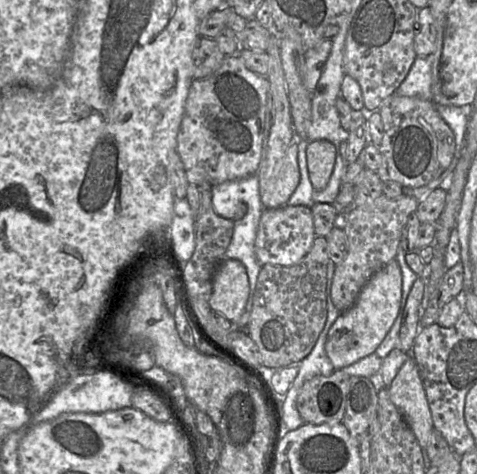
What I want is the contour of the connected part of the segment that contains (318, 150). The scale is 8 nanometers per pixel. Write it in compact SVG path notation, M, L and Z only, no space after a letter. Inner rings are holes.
M328 140L309 141L306 148L309 178L315 190L326 188L336 162L336 147Z

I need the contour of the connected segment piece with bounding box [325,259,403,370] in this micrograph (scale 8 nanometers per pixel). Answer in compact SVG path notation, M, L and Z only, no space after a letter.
M394 259L365 284L353 306L346 312L341 312L335 320L327 335L325 352L336 370L341 370L375 353L399 312L402 281L400 265Z

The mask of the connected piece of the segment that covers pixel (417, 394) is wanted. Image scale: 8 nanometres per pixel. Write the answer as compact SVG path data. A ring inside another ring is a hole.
M412 357L400 368L388 390L391 401L425 450L434 426L419 368Z

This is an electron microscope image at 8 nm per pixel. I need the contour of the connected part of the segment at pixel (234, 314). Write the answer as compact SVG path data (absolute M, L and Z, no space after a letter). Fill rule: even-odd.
M225 259L213 276L211 310L221 313L233 325L244 312L249 297L249 280L245 266L236 259Z

